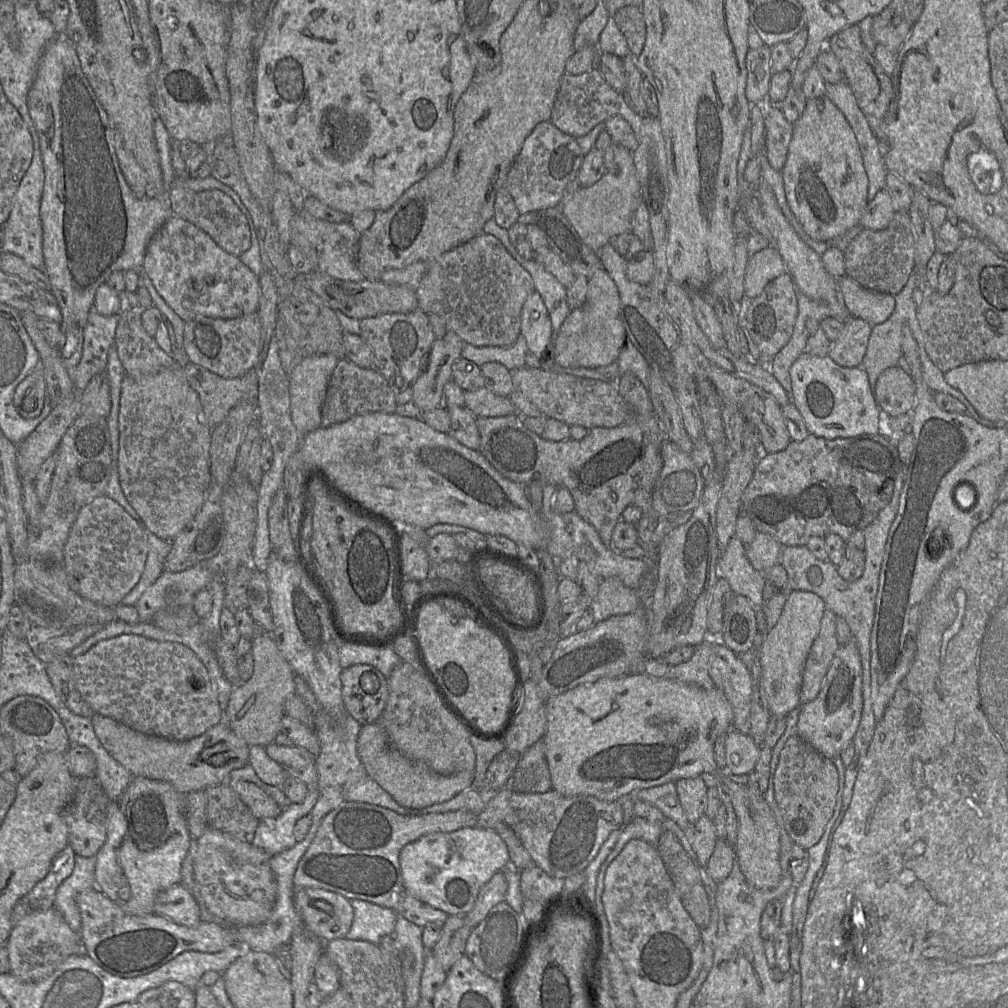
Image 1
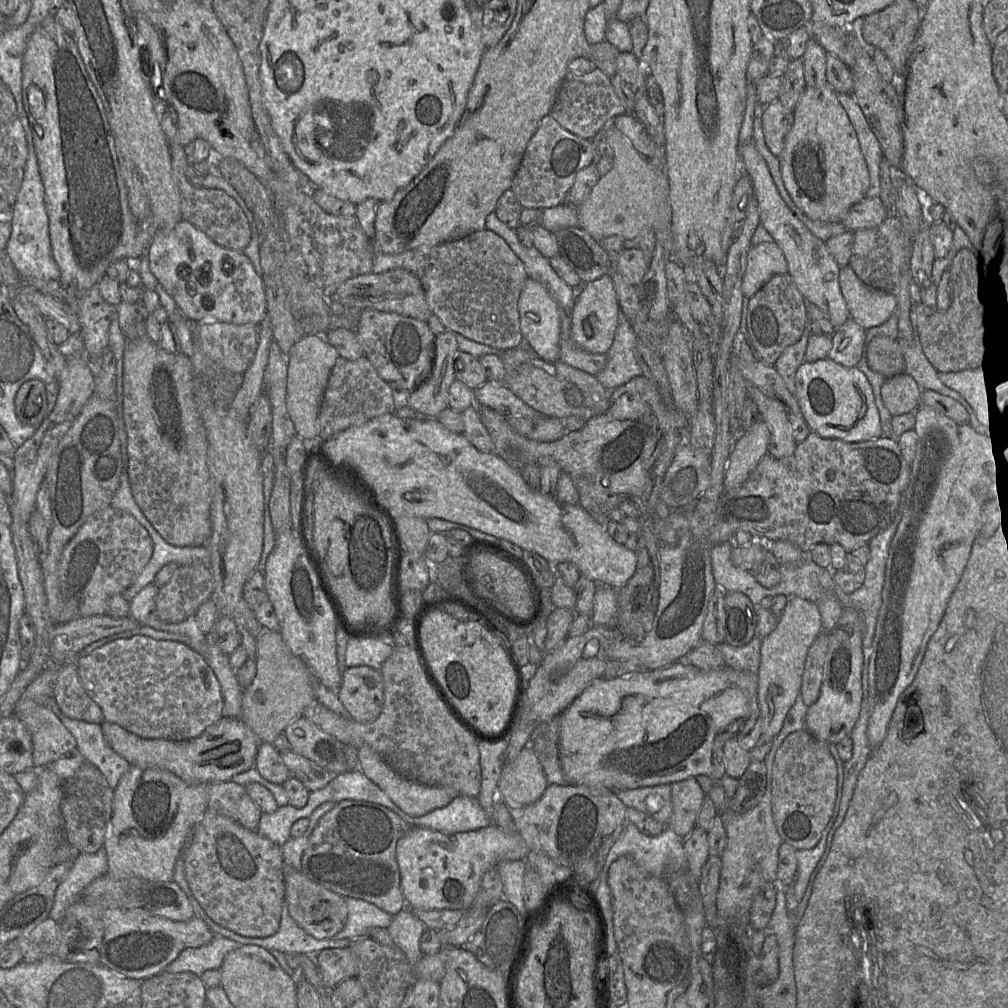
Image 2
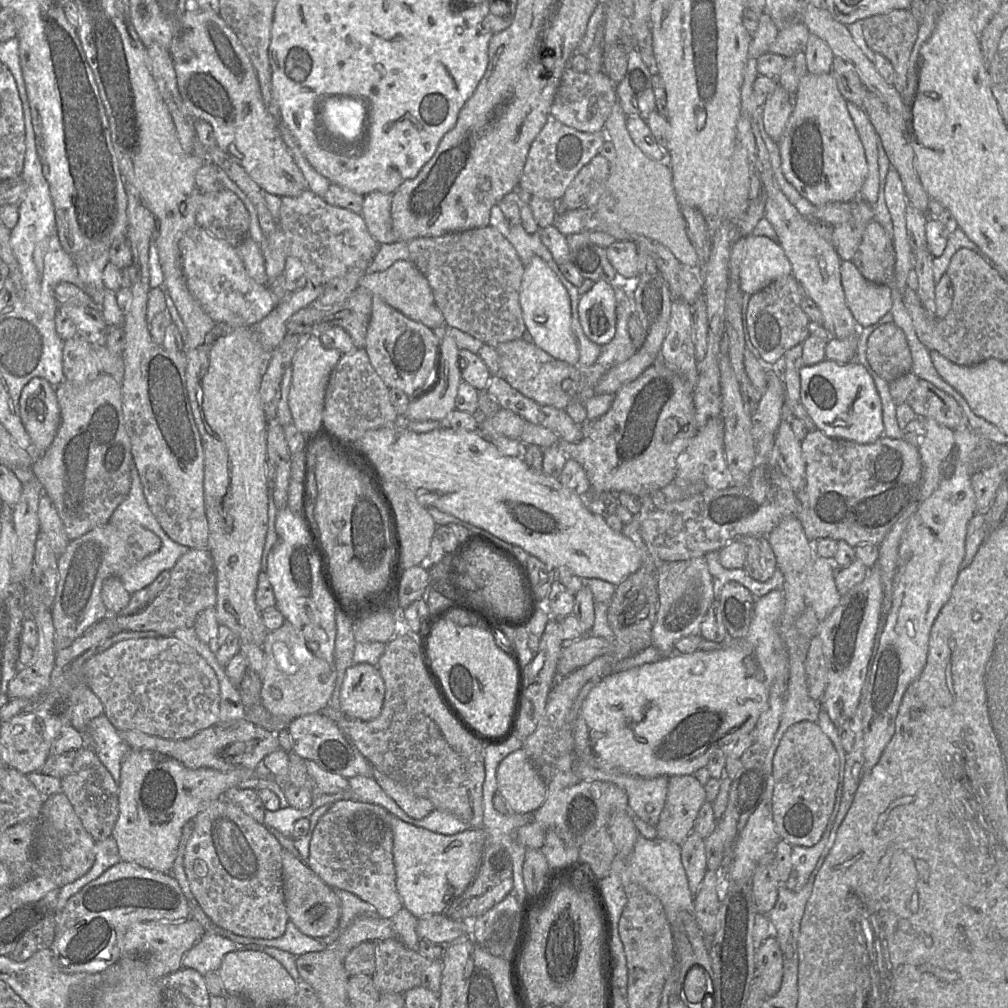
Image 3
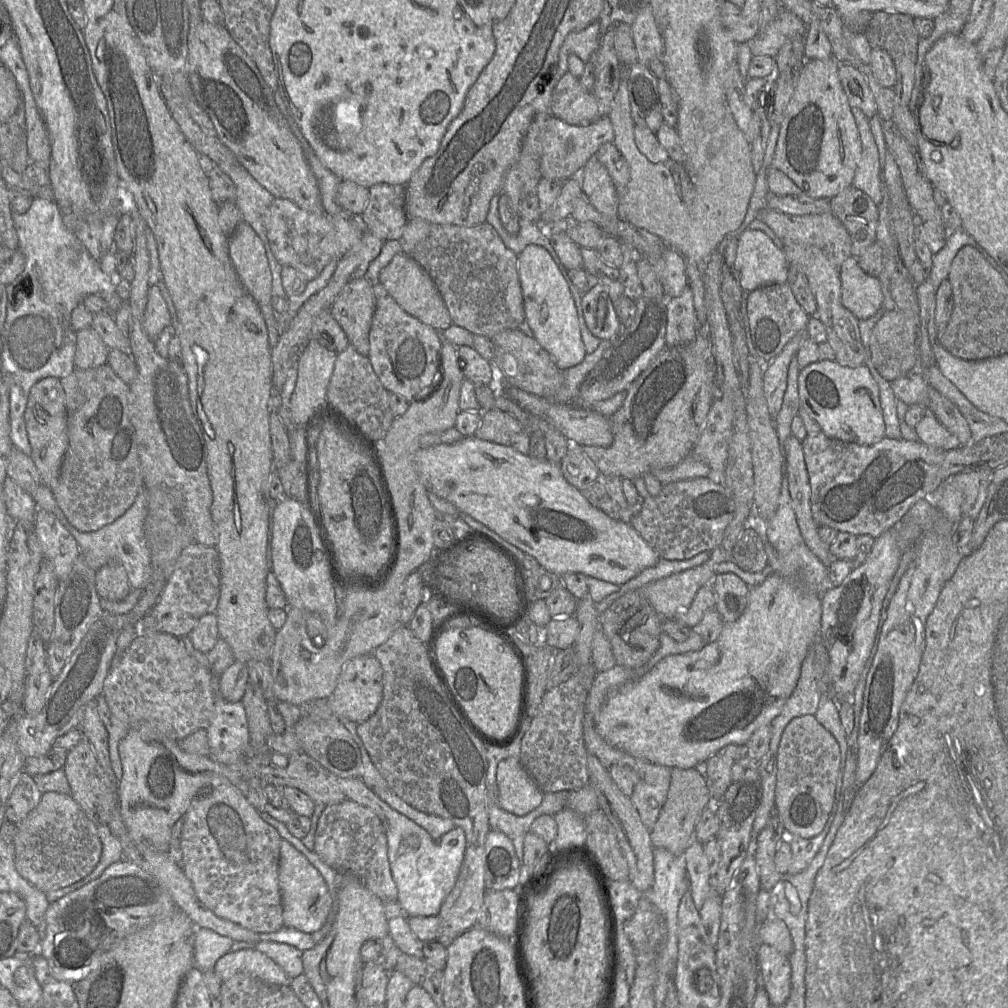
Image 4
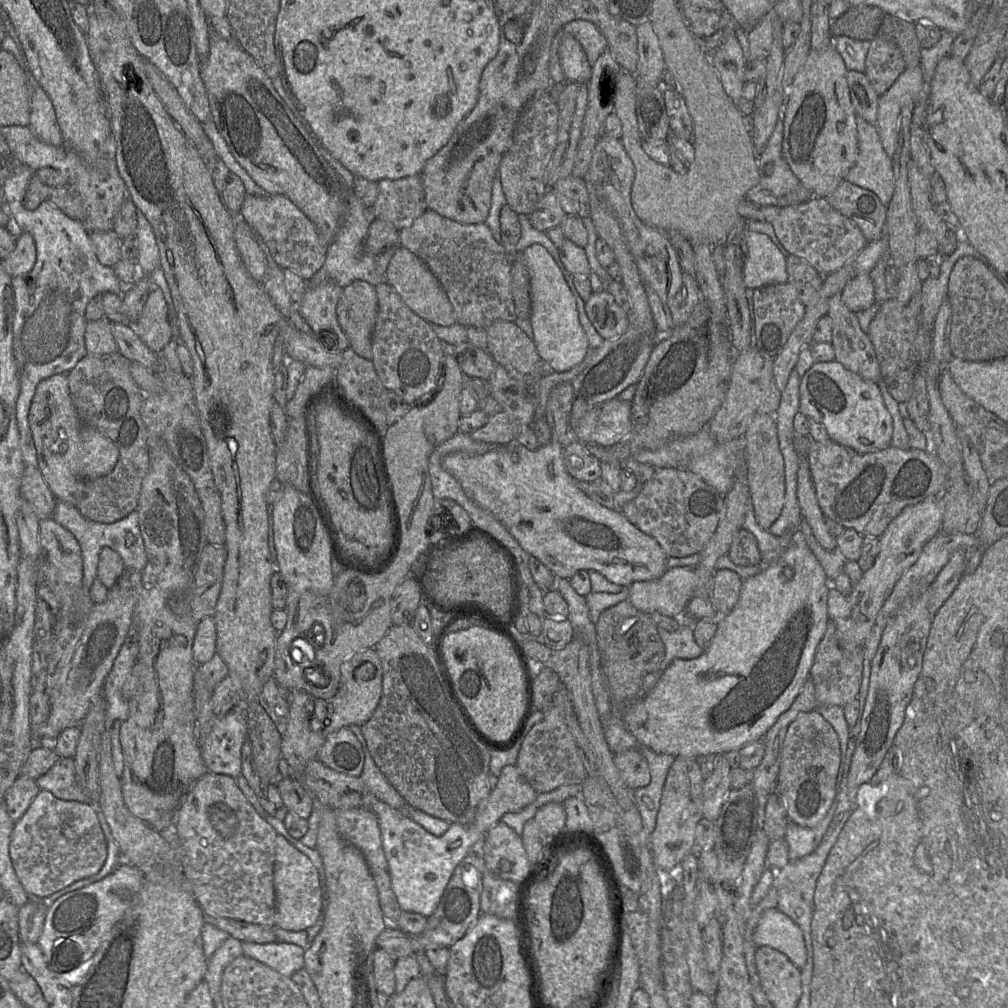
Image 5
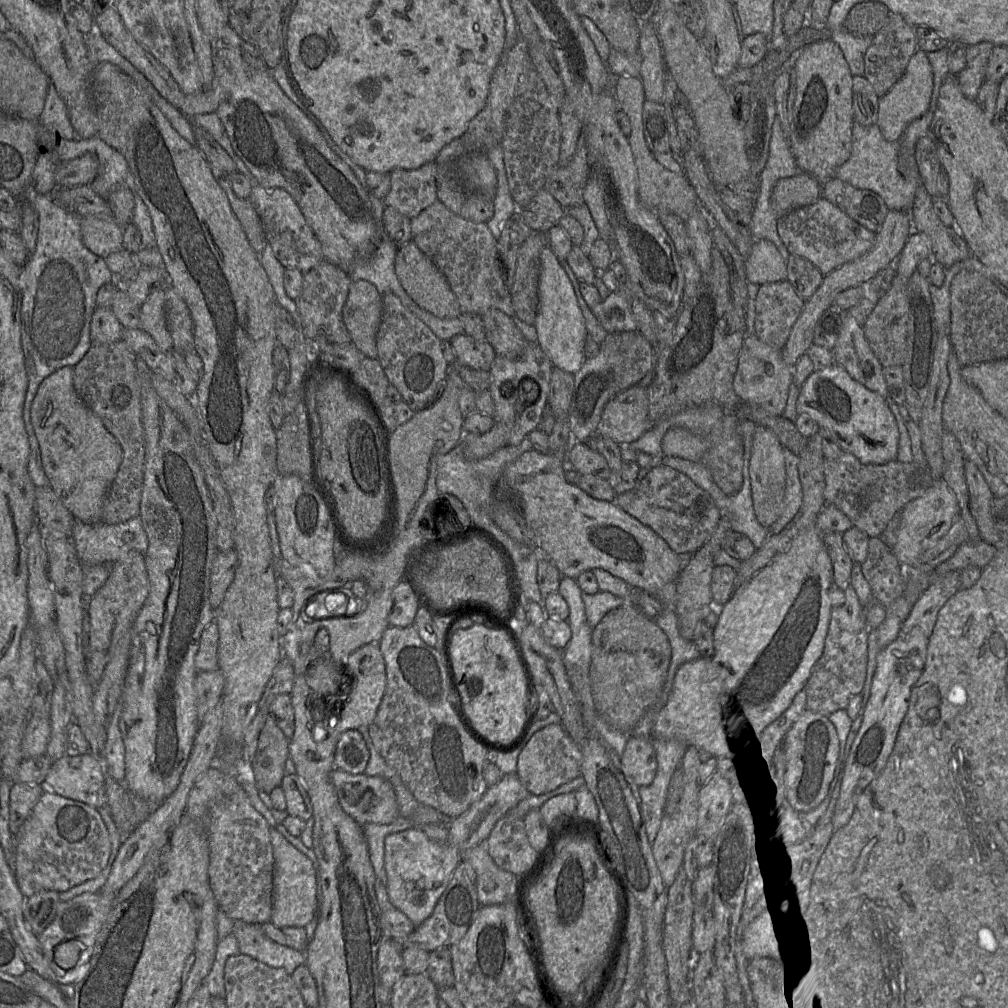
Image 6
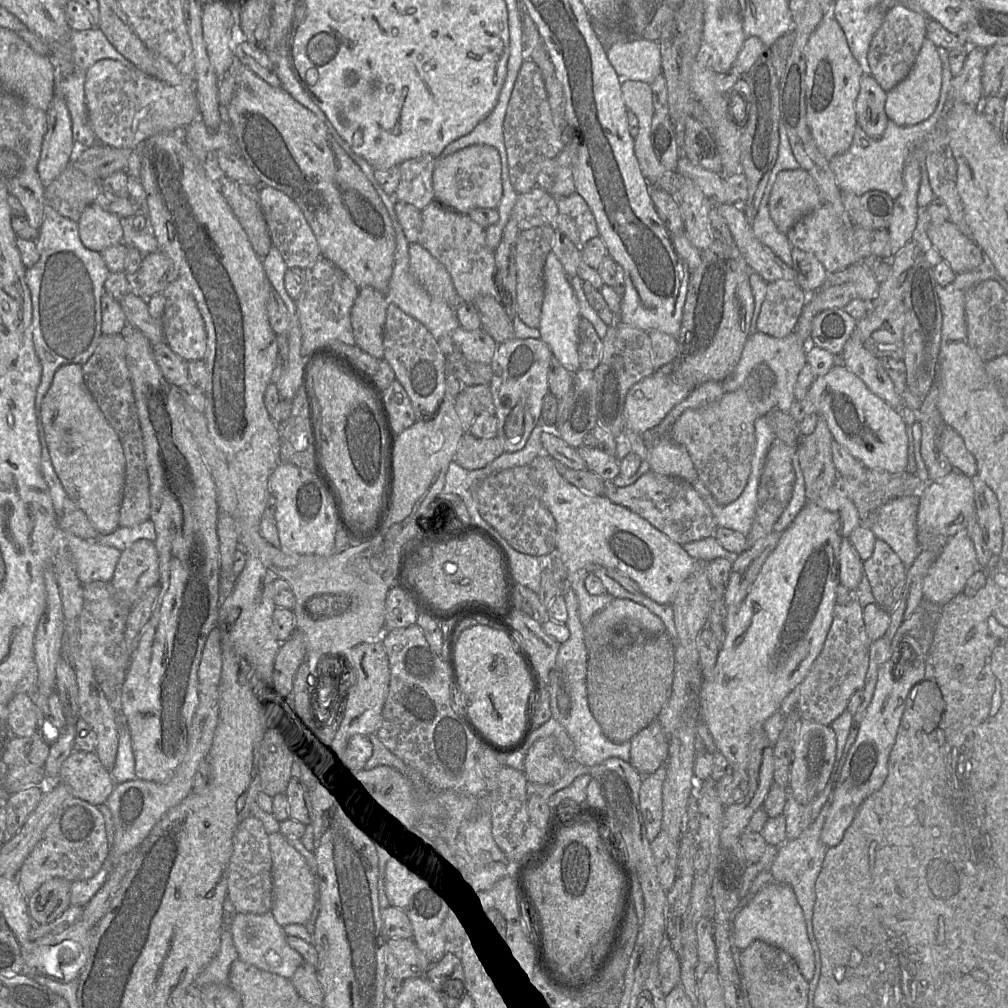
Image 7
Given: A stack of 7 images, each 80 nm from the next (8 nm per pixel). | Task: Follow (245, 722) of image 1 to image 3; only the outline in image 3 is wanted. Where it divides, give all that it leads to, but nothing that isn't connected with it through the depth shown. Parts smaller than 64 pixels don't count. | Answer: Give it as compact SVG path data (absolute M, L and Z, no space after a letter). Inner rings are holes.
M285 621L277 630L270 631L262 645L265 664L260 679L261 705L272 715L291 719L320 712L328 706L335 688L337 672L334 664L330 664L322 658L315 656L307 647L301 632L293 624Z

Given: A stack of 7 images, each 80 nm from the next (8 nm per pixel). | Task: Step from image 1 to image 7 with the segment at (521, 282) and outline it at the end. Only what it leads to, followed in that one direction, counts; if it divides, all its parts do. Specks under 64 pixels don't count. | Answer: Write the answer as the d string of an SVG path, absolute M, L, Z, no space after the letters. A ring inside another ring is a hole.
M433 200L421 213L418 243L445 266L460 299L465 302L475 302L479 296L490 295L501 301L495 281L498 272L495 253L487 245L485 229L468 215L459 213L436 200Z

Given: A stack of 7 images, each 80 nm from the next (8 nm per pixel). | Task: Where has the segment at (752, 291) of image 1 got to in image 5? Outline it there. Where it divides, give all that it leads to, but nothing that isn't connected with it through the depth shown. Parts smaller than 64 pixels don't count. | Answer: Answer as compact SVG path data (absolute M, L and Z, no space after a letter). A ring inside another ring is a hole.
M747 229L743 243L742 271L747 288L787 283L787 257L767 235Z

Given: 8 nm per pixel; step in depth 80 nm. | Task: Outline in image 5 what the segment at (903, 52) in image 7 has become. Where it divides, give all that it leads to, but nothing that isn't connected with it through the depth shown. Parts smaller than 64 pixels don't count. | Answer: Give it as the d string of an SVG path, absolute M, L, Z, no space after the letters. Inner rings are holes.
M878 36L871 41L864 74L878 95L884 94L905 68L904 58L895 42Z

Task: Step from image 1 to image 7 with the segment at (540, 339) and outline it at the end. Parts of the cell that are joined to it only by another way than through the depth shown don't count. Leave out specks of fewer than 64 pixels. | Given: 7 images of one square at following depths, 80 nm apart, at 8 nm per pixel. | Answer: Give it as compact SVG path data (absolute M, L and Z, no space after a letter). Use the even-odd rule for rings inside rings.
M552 251L546 258L544 282L544 300L538 328L540 339L549 346L553 357L558 359L569 372L575 374L581 368L579 358L580 306L563 265Z

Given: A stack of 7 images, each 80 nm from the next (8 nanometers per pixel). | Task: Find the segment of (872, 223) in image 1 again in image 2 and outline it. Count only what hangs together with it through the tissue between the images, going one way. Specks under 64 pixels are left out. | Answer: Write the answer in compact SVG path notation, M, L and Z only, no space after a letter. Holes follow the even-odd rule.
M879 196L866 198L852 205L840 222L850 231L871 228L881 224L889 215Z

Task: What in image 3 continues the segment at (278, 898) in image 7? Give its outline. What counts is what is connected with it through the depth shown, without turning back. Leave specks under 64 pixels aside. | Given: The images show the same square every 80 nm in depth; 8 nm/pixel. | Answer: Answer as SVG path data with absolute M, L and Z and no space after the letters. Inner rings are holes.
M282 850L282 879L288 919L305 935L312 938L328 936L337 928L340 904L334 889L325 884L298 855Z

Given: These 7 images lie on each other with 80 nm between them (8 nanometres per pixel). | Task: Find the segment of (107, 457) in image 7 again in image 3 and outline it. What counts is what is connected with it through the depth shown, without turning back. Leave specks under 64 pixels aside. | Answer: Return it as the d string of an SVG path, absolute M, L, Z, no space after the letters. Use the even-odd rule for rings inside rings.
M42 378L31 379L21 391L19 413L31 438L31 445L25 450L32 457L42 457L52 444L60 425L56 386Z

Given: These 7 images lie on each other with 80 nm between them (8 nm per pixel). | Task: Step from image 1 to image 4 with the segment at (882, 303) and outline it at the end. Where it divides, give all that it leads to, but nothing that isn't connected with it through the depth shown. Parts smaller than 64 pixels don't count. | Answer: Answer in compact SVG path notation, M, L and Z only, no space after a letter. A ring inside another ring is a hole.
M850 256L840 266L842 303L858 320L874 315L882 305L880 281L865 273L856 257Z

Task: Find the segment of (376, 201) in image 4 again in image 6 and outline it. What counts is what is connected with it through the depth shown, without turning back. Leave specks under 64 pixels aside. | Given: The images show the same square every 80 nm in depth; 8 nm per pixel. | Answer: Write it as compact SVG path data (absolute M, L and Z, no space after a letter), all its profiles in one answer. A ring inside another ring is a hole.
M436 161L417 169L392 171L390 190L383 199L385 207L392 207L408 218L416 217L437 201L437 171Z

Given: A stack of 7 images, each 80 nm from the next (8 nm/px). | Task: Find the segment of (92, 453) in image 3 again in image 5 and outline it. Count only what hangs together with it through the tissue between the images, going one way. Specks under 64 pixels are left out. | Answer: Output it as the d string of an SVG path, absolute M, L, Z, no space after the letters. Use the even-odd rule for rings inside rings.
M119 352L103 356L87 354L67 374L71 400L82 423L95 428L109 438L119 450L119 458L114 469L106 476L86 481L81 497L75 504L84 517L94 522L111 524L137 509L142 483L149 468L147 433L141 417L145 392L133 380L130 374L130 363L131 361Z

